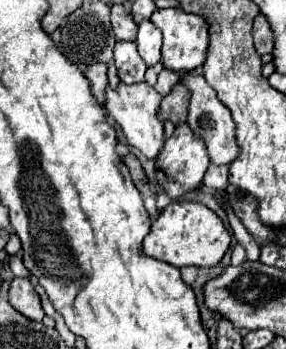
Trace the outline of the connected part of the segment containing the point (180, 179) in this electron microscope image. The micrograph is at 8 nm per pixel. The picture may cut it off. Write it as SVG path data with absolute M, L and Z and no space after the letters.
M187 124L177 126L173 136L163 144L163 150L159 152L155 160L155 172L157 172L157 182L165 190L165 194L171 200L179 200L181 196L197 190L203 184L203 176L211 164L211 158L207 154L207 148L199 138L193 136Z

